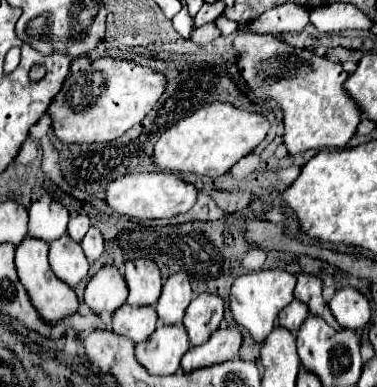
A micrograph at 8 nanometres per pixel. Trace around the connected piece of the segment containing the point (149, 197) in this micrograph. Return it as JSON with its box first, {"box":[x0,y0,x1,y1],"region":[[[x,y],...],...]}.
{"box":[105,172,199,218],"region":[[[141,172],[141,174],[127,174],[113,180],[107,186],[105,202],[117,214],[125,214],[131,218],[171,218],[181,212],[189,212],[197,202],[197,196],[199,190],[195,188],[195,184],[185,182],[173,172]]]}

